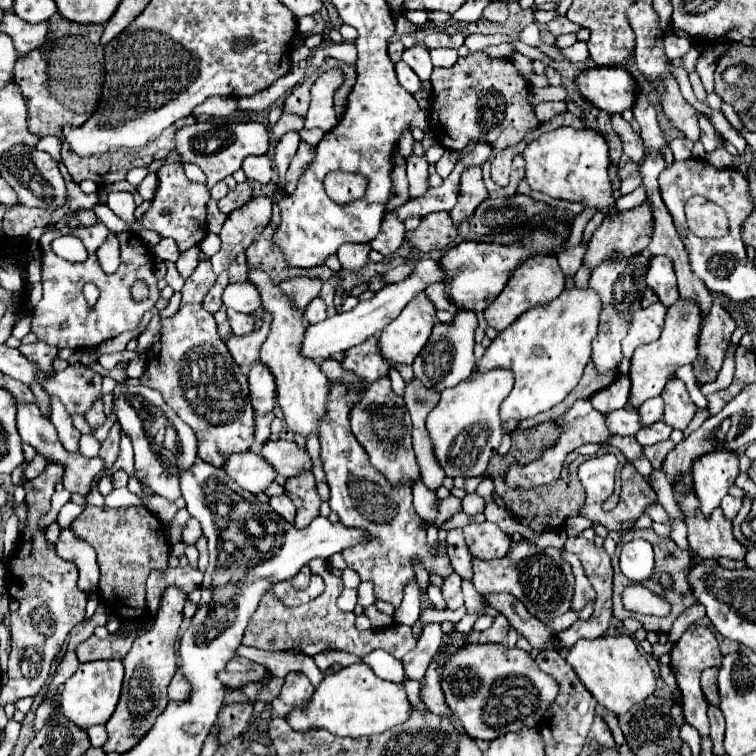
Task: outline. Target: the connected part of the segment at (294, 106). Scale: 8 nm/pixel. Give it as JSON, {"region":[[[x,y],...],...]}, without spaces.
{"region":[[[307,77],[299,87],[295,87],[285,103],[283,103],[283,113],[293,113],[293,115],[299,115],[299,117],[305,117],[307,113],[307,107],[309,107],[309,89],[311,89],[311,81],[313,77]]]}

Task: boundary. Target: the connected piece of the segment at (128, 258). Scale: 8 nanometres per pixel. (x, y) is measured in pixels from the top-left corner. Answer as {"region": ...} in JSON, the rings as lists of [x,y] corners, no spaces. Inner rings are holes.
{"region":[[[97,221],[95,225],[87,227],[87,225],[79,225],[79,227],[69,227],[65,225],[63,229],[57,231],[49,231],[45,233],[45,237],[41,237],[41,251],[43,251],[43,277],[41,277],[41,285],[43,285],[43,299],[39,301],[39,305],[33,309],[31,319],[31,331],[45,343],[51,343],[59,349],[65,347],[73,347],[73,349],[81,349],[81,347],[97,347],[99,343],[117,337],[123,331],[131,331],[139,325],[141,317],[153,309],[155,301],[159,299],[159,287],[157,287],[157,277],[153,275],[153,253],[149,251],[149,247],[141,241],[139,235],[135,233],[117,233],[117,239],[121,243],[121,265],[113,275],[107,275],[95,257],[95,251],[101,243],[105,243],[107,235],[111,231],[105,227],[103,221]],[[61,235],[77,235],[89,257],[83,263],[69,263],[65,259],[59,259],[53,249],[51,249],[51,241],[55,237]],[[143,279],[149,285],[149,299],[143,303],[137,303],[131,299],[129,287],[137,281]],[[85,283],[95,283],[97,287],[101,287],[101,295],[97,299],[97,303],[93,307],[89,307],[87,299],[83,297],[83,285]]]}

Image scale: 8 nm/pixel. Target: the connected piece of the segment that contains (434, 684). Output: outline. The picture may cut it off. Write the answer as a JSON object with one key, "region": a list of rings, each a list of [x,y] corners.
{"region":[[[435,663],[429,665],[427,675],[425,675],[425,689],[421,691],[421,701],[431,709],[437,711],[439,715],[451,715],[451,709],[447,707],[445,699],[443,699],[443,691],[439,687],[439,673],[435,671]]]}

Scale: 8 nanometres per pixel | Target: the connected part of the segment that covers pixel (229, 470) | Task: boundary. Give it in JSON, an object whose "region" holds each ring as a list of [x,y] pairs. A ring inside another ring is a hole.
{"region":[[[255,451],[229,455],[221,469],[239,487],[243,487],[245,491],[251,491],[251,493],[265,491],[277,477],[273,467],[263,457],[259,457]]]}

